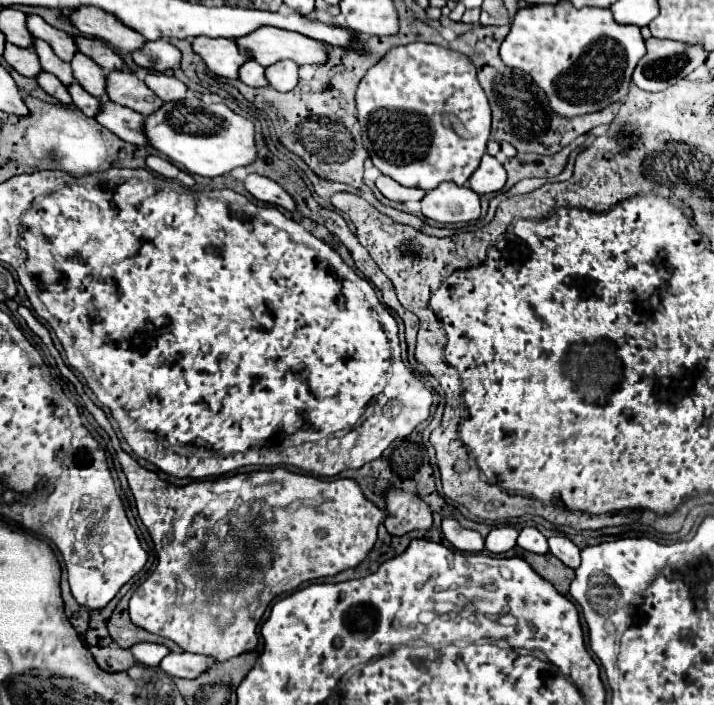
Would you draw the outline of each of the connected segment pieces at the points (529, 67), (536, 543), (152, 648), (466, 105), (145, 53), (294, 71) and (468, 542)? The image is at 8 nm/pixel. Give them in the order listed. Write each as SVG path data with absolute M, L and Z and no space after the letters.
M560 1L556 5L520 9L500 47L500 57L514 71L530 75L548 95L558 115L574 117L622 101L628 93L632 71L644 51L640 27L616 23L610 9L576 9Z
M524 527L520 531L520 537L518 537L518 547L522 547L524 551L530 551L530 553L546 553L548 541L538 529Z
M138 643L136 647L130 647L130 653L148 667L158 667L160 661L170 653L170 649L166 645L158 645L158 643Z
M410 43L404 47L394 47L380 63L376 63L374 67L368 69L368 73L362 77L358 91L356 91L356 107L358 107L358 123L362 125L362 143L364 147L370 151L370 159L372 163L388 177L392 177L396 183L404 185L404 187L420 187L424 191L430 191L434 187L438 187L442 181L452 181L456 185L464 185L470 175L476 171L482 155L486 153L486 143L490 137L490 105L488 99L476 79L476 67L470 61L470 57L466 57L464 53L458 53L454 49L446 49L440 45L432 45L432 43Z
M156 39L146 41L142 49L132 51L132 59L138 67L164 73L180 63L180 51L168 39Z
M280 61L266 69L268 83L278 91L292 91L298 83L298 65L292 61Z
M444 519L442 521L444 537L458 549L458 551L482 551L484 549L484 537L478 531L462 527L456 519Z

